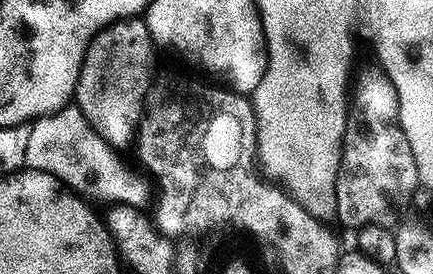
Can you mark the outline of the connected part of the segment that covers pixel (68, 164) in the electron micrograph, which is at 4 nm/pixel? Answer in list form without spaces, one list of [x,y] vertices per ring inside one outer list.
[[[68,104],[57,113],[36,119],[30,127],[25,160],[28,169],[51,175],[91,202],[101,200],[106,204],[131,206],[135,209],[146,207],[145,204],[151,198],[151,186],[153,190],[152,181],[123,164],[115,155],[118,153],[88,124],[78,106]]]

